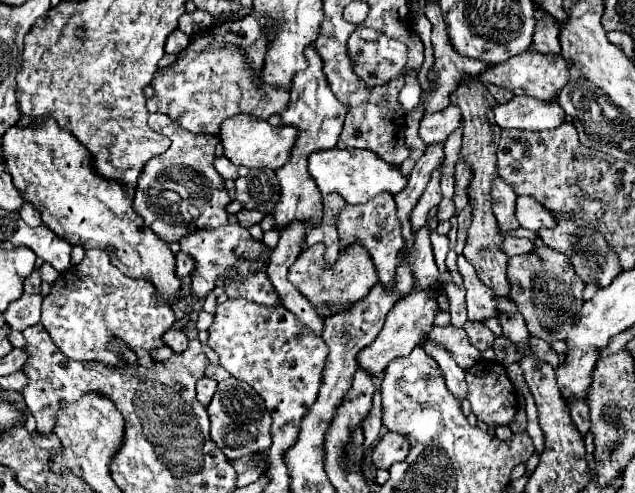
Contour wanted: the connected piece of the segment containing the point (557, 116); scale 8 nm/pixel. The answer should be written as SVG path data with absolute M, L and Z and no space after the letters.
M514 96L508 104L494 108L496 124L500 128L520 130L554 130L564 122L564 110L558 102L544 102L530 96Z

